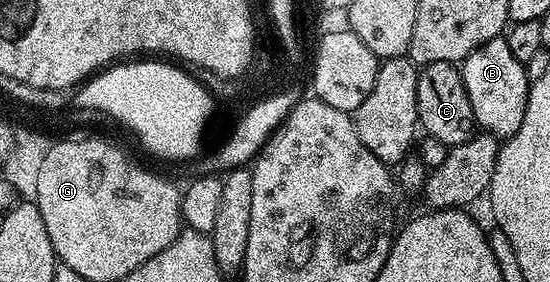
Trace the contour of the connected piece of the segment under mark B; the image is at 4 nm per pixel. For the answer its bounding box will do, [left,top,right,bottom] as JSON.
[460,35,530,142]

